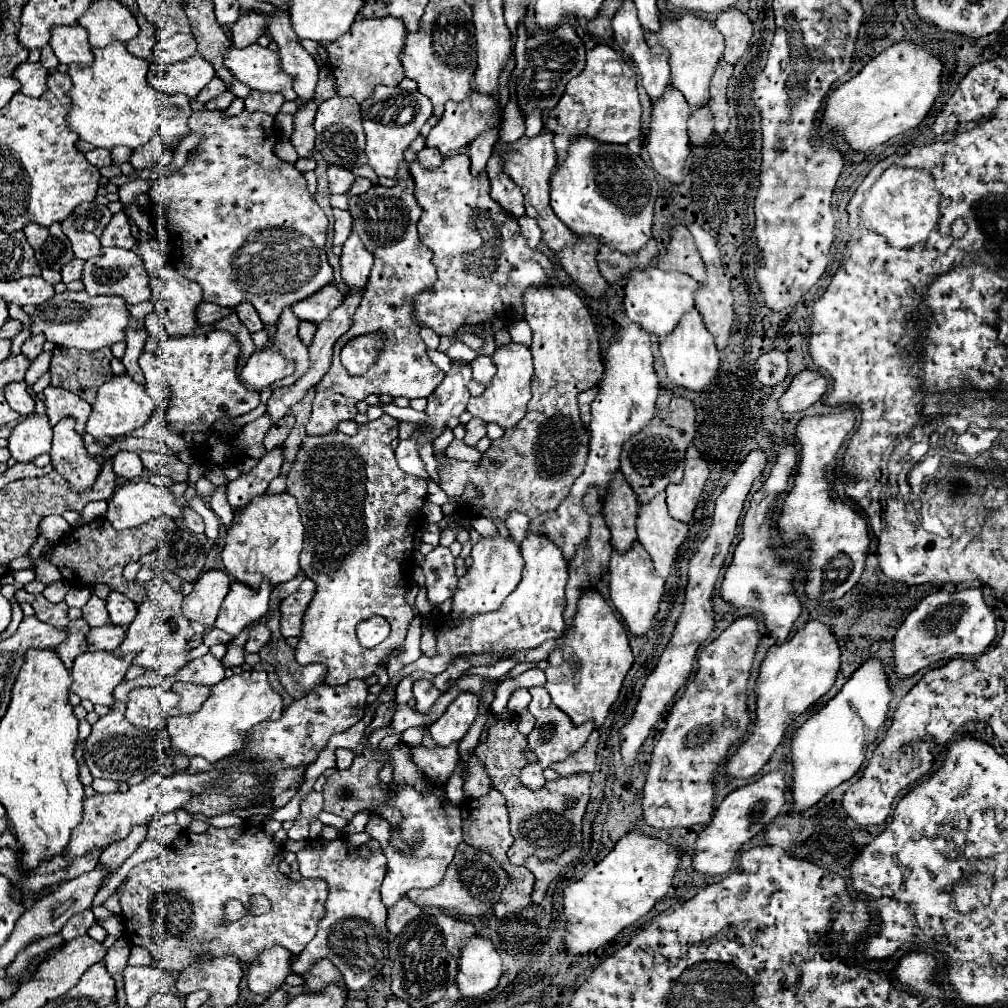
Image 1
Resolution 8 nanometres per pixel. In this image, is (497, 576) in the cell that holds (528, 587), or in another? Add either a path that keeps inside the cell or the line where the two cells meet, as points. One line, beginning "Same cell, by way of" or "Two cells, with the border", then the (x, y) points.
Two cells, with the border (448, 627), (458, 626), (461, 620), (465, 618), (494, 612), (501, 607), (505, 598), (517, 588), (517, 584), (521, 581), (524, 566), (521, 549)

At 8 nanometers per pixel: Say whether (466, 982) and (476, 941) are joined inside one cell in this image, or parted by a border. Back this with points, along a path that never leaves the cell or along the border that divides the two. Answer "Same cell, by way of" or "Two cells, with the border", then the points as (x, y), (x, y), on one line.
Same cell, by way of (467, 980)

